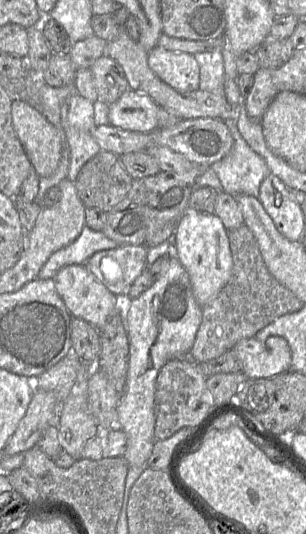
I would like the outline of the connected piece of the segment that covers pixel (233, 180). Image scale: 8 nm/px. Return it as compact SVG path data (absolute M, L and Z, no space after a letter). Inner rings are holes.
M237 120L225 121L232 138L233 146L229 153L210 167L217 174L223 192L232 196L249 195L258 199L259 188L270 173L265 160L255 153L241 136Z

